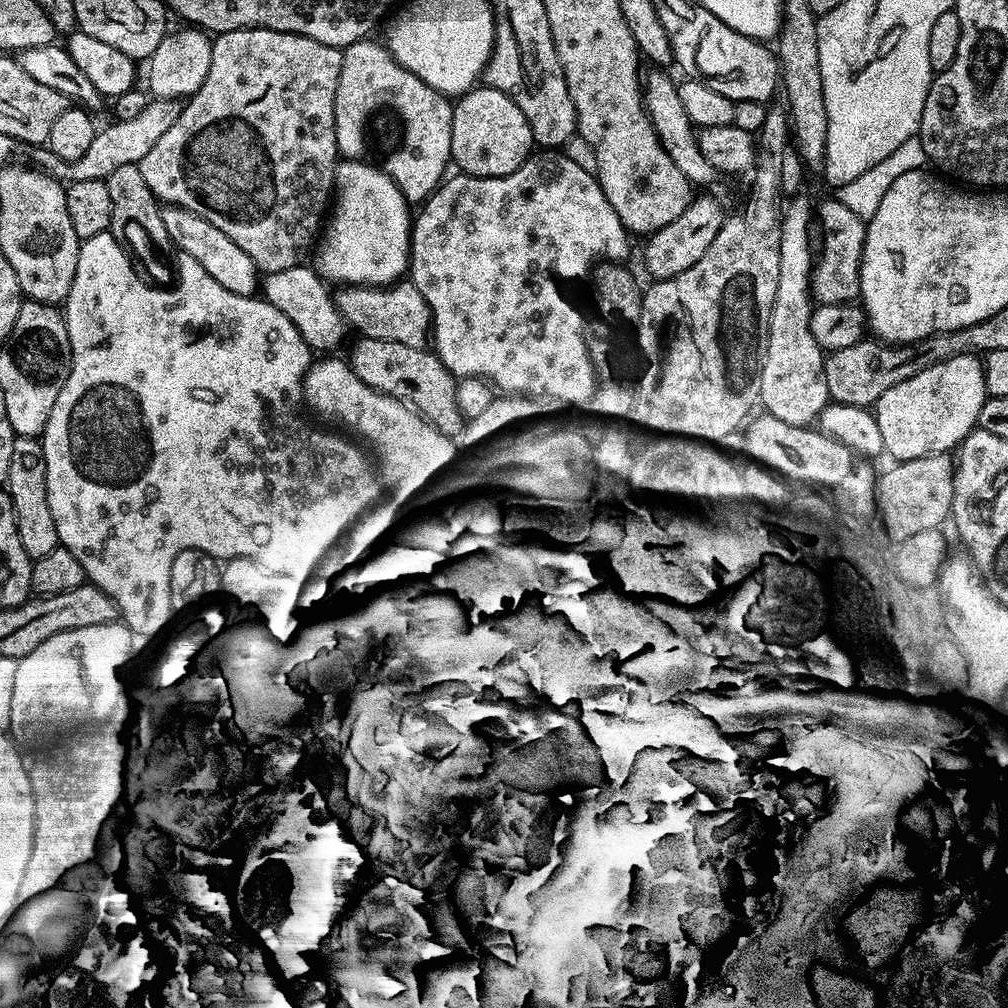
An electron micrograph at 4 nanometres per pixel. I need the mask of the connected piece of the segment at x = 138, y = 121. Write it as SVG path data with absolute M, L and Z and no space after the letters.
M149 99L148 104L140 114L134 118L116 120L99 129L96 137L90 142L90 147L86 149L86 154L77 160L63 160L58 158L46 146L32 146L27 149L27 159L42 172L47 172L49 176L56 177L61 182L71 182L73 180L102 180L107 181L108 175L118 166L126 164L139 164L140 160L150 152L150 146L174 126L178 120L182 104L180 100L158 100Z

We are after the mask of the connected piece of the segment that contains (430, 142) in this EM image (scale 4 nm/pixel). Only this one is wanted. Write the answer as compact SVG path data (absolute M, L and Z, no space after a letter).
M365 38L354 42L349 48L343 49L344 57L342 58L342 74L338 78L338 90L336 91L336 105L334 106L334 126L336 127L336 150L341 157L352 160L363 160L371 162L377 168L382 169L385 174L393 180L400 188L400 193L404 195L405 200L409 205L416 206L428 199L437 188L440 187L442 181L445 179L446 173L450 168L450 161L452 160L452 143L450 142L450 130L452 129L452 109L453 105L450 103L449 97L445 96L443 92L432 88L420 76L415 76L408 68L403 68L401 61L393 56L388 51L383 43L375 44L375 39Z

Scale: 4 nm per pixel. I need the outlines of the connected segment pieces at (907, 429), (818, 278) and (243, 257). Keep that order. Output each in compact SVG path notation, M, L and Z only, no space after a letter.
M976 354L943 360L914 374L906 382L898 382L898 386L890 386L890 390L886 390L886 394L882 394L882 398L878 398L874 405L878 430L882 430L883 451L889 452L893 456L891 459L896 462L922 458L931 452L951 453L977 427L980 411L989 396L988 382L984 377L984 362Z
M839 198L819 201L818 224L824 231L824 245L819 246L818 255L814 260L812 270L811 290L813 297L821 304L844 304L852 302L860 294L860 263L864 253L864 233L866 231L865 221L842 206Z
M177 204L161 207L160 217L162 226L166 226L169 241L173 245L177 244L175 247L179 251L190 254L190 258L197 260L201 264L202 270L206 270L206 274L210 274L210 278L214 278L214 282L226 286L226 290L234 290L234 294L243 296L251 296L257 291L256 263L252 261L250 254L246 254L246 250L242 250L242 246L238 246L238 242L226 238L226 234L222 234L222 230L218 230L218 226L206 222L206 218L185 208L180 208Z

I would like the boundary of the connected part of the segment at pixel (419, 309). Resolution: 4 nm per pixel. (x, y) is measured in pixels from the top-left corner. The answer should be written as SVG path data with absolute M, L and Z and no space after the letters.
M404 278L387 286L349 284L335 293L336 309L349 329L357 328L360 336L386 338L386 342L402 342L402 346L428 348L430 344L430 313L426 298Z

